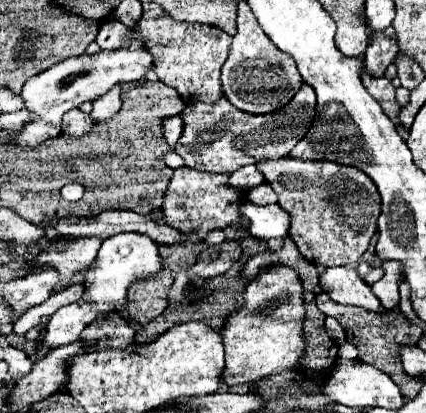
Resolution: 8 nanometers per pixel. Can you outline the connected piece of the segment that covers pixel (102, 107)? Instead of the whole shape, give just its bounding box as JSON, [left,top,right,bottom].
[91,86,121,120]

